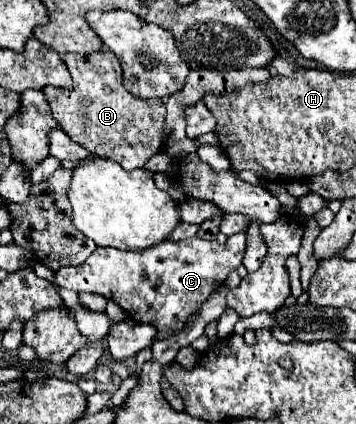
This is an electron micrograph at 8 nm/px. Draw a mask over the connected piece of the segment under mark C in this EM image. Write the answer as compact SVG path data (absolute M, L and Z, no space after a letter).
M239 232L229 236L225 244L195 236L179 242L167 240L167 244L159 244L151 252L135 252L135 256L117 248L97 248L83 264L59 268L53 276L55 284L65 290L101 294L119 304L137 322L155 324L165 332L179 332L189 316L199 312L203 302L241 266L245 246L247 234Z

